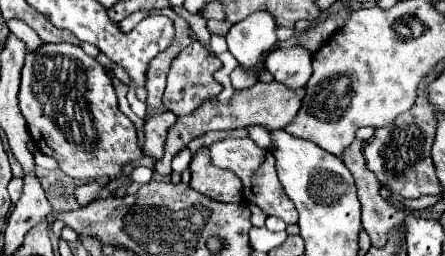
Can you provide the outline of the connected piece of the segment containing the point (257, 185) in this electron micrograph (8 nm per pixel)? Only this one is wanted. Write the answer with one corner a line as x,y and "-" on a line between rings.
225,139
209,145
213,165
221,169
231,169
243,181
243,197
247,203
257,205
265,215
281,217
285,223
297,223
297,209
291,199
285,195
277,171
275,171
275,157
269,149
261,149
253,139

